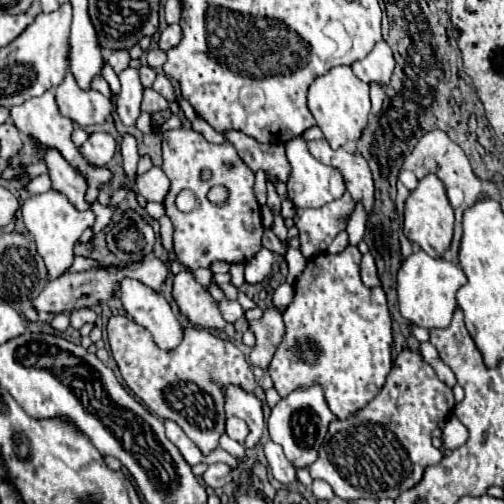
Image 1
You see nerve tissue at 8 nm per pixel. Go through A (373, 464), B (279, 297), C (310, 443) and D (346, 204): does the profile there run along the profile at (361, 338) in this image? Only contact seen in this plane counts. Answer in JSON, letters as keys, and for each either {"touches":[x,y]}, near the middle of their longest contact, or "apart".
{"A":{"touches":[373,397]},"B":{"touches":[290,300]},"C":{"touches":[323,395]},"D":{"touches":[317,254]}}

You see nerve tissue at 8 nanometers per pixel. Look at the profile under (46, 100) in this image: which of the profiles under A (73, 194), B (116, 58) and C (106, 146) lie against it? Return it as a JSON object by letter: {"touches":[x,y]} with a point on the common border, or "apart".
{"A":{"touches":[74,169]},"B":"apart","C":{"touches":[89,160]}}

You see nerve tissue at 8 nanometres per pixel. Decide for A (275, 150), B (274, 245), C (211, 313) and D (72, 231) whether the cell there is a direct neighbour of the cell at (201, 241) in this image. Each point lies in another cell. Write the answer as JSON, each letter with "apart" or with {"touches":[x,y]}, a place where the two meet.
{"A":{"touches":[239,157]},"B":{"touches":[261,238]},"C":{"touches":[188,267]},"D":"apart"}

